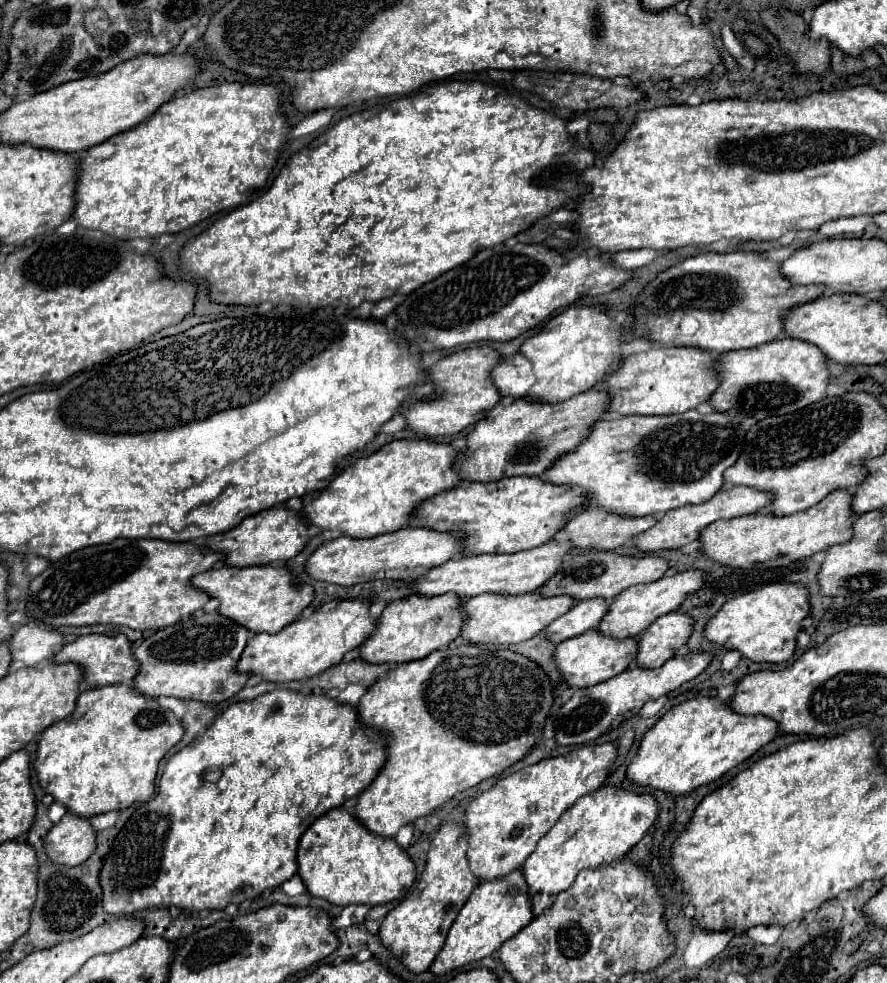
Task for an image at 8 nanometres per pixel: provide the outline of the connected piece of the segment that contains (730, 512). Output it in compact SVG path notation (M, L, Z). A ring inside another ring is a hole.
M732 486L730 490L720 490L716 496L712 496L708 502L704 504L688 504L684 508L676 508L676 510L668 510L668 514L664 514L652 528L648 528L646 532L642 532L634 542L636 548L640 552L658 552L658 550L666 550L666 548L682 548L690 542L694 542L702 528L706 528L708 524L720 520L720 518L736 518L736 516L746 516L758 510L768 508L768 502L772 502L772 494L764 494L760 490L752 490L746 486Z

